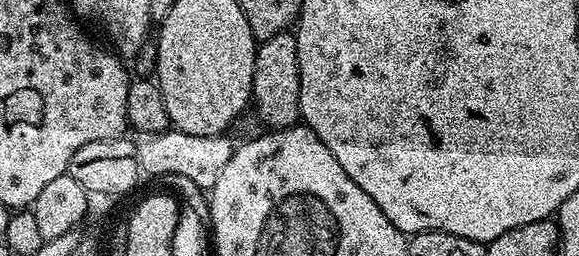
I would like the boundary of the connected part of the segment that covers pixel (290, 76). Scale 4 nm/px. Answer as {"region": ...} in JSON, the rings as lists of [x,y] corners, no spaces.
{"region":[[[290,30],[282,31],[273,37],[262,40],[256,46],[251,97],[253,111],[255,107],[260,121],[265,125],[264,128],[280,131],[286,127],[296,126],[300,122],[299,58],[297,57],[297,41]]]}

